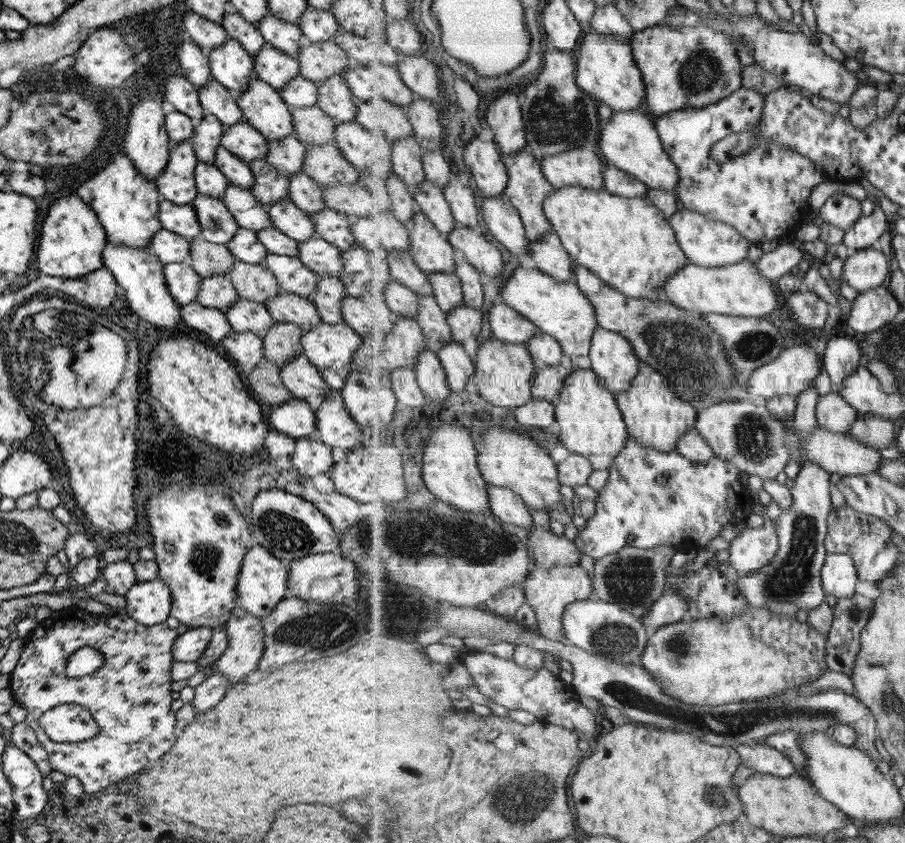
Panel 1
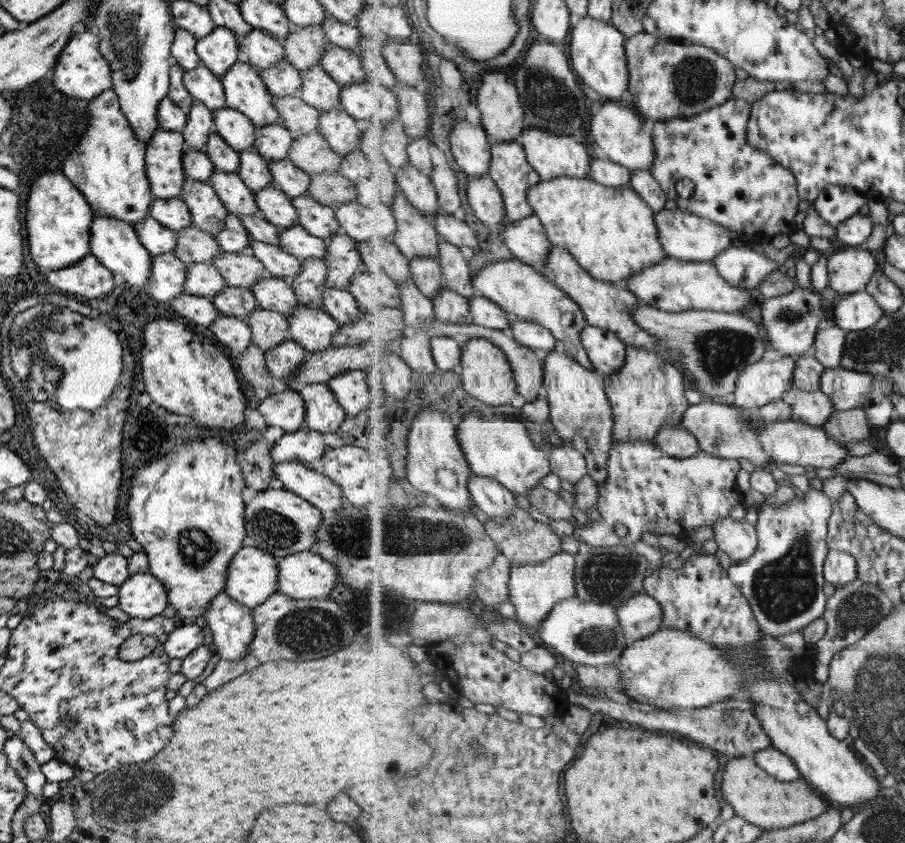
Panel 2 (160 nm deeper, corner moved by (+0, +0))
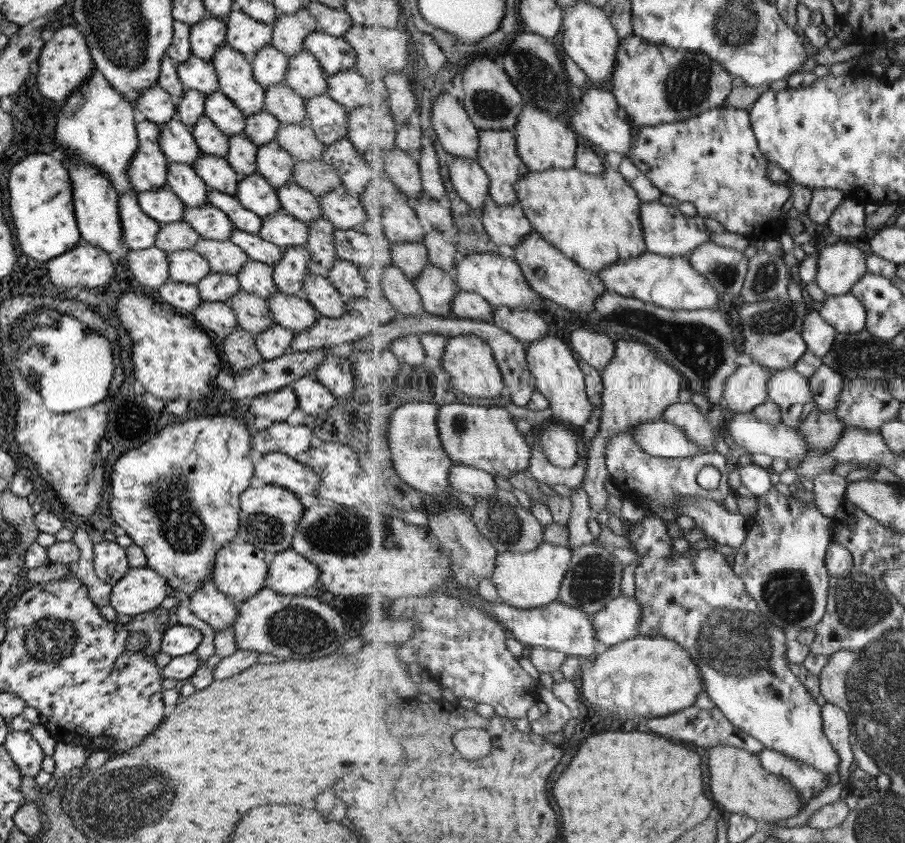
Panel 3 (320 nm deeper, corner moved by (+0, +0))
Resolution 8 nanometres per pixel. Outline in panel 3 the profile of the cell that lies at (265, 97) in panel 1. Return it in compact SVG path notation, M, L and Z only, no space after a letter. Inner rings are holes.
M223 43L215 48L210 61L215 69L217 87L245 117L264 110L264 88L259 86L259 83L256 83L252 77L249 58L239 51L233 50L227 43Z

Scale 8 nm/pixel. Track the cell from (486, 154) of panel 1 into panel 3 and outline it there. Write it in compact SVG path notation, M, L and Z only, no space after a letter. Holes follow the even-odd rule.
M446 92L434 102L432 127L444 149L455 157L478 160L480 129L470 119L464 104Z

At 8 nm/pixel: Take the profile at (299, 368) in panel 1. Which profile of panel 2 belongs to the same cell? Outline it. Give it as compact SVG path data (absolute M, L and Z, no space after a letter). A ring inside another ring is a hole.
M283 340L275 348L265 350L263 357L270 376L288 384L294 370L303 362L303 348L293 340Z

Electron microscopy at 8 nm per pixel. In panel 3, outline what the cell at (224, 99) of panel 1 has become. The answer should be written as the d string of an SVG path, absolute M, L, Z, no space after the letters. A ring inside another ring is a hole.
M193 54L175 64L175 70L184 90L198 90L205 96L219 90L215 69L211 61Z

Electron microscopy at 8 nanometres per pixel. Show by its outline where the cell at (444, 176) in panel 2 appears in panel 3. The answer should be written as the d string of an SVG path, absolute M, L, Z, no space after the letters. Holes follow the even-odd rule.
M425 146L420 152L419 159L420 171L425 192L434 199L441 200L443 196L448 198L447 187L441 172L438 152L435 152L433 146Z

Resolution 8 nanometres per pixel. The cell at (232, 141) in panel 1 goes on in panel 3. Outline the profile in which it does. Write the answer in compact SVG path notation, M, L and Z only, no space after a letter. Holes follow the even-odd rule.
M217 90L205 96L204 115L226 136L243 134L244 114Z

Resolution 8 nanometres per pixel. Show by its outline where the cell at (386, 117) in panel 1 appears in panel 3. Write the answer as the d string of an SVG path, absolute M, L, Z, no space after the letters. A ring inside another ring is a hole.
M353 68L325 75L326 93L346 112L357 106L387 105L391 100L384 82L368 82Z

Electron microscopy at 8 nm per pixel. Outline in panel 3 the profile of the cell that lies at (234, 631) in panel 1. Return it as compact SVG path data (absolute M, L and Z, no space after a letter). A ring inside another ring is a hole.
M212 581L201 583L188 598L191 614L209 624L213 630L231 628L236 609Z

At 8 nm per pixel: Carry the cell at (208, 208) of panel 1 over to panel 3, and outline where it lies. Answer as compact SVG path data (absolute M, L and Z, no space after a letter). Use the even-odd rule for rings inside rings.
M169 162L166 164L165 186L188 207L208 204L206 184L188 164Z

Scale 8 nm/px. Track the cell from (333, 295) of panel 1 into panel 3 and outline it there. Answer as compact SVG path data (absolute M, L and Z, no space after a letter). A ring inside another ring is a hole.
M302 245L283 249L279 260L273 265L271 279L283 294L301 295L303 278L307 278L310 254Z

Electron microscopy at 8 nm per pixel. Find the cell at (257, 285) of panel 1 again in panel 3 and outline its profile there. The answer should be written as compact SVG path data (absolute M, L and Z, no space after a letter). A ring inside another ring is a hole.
M199 238L193 243L192 249L208 262L211 272L229 274L229 276L235 276L241 265L249 260L241 248L227 239Z

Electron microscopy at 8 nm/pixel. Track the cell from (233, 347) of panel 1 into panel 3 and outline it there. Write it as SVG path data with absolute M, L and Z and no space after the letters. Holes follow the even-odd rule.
M201 301L199 308L193 310L192 318L202 329L214 332L217 337L227 338L235 328L235 314L226 303Z

